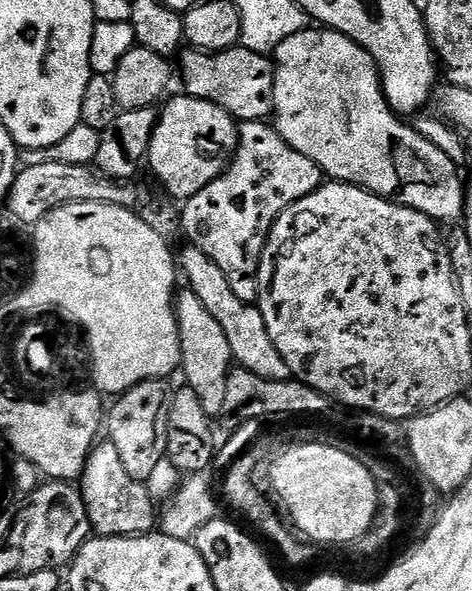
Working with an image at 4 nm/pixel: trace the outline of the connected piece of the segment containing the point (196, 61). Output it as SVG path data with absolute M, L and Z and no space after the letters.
M192 47L180 50L179 77L185 80L184 92L190 97L223 107L238 122L264 121L273 117L275 107L275 65L266 54L234 47L217 53Z

